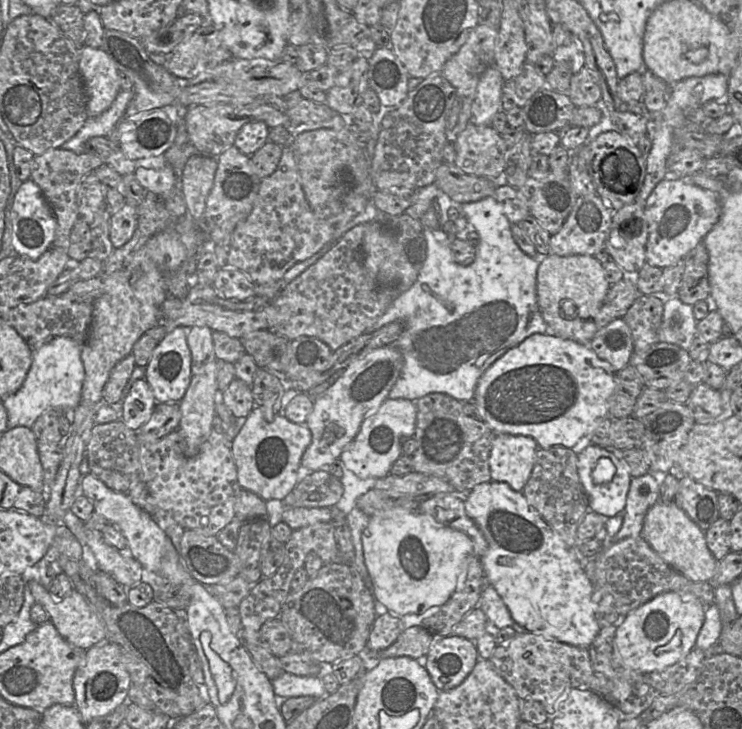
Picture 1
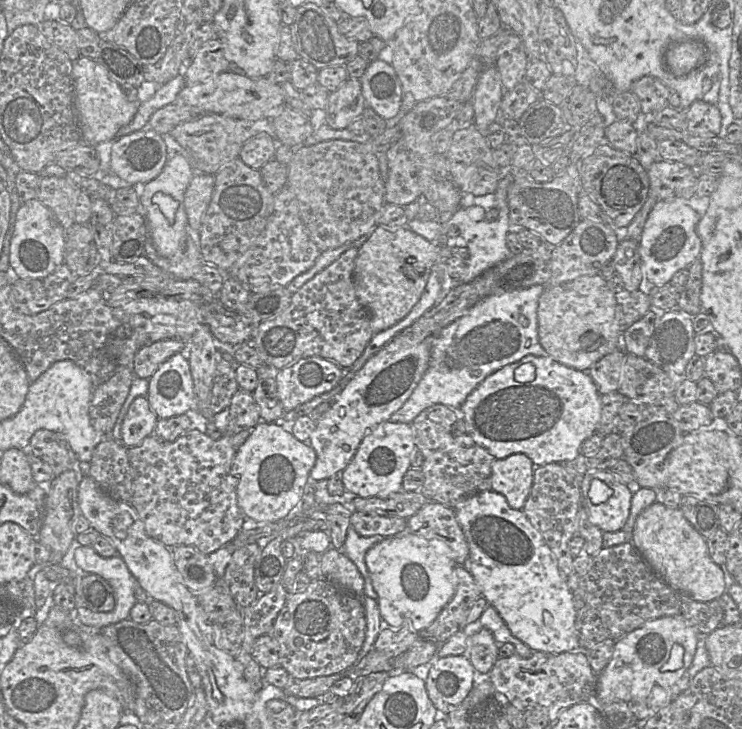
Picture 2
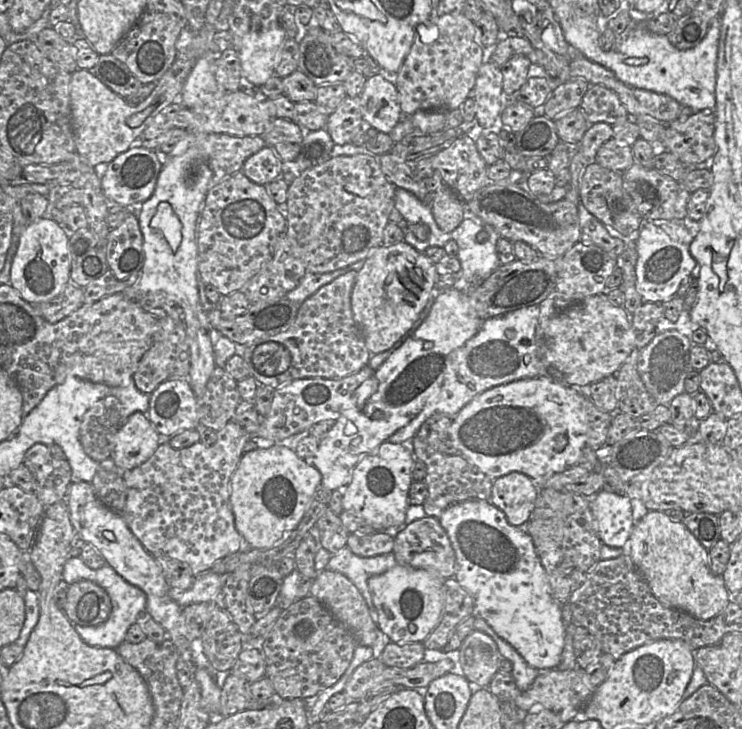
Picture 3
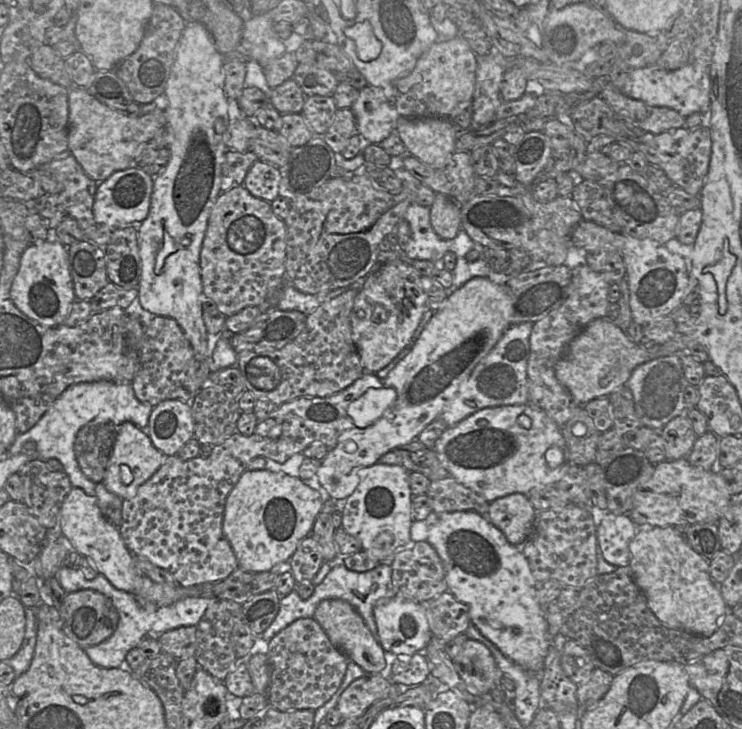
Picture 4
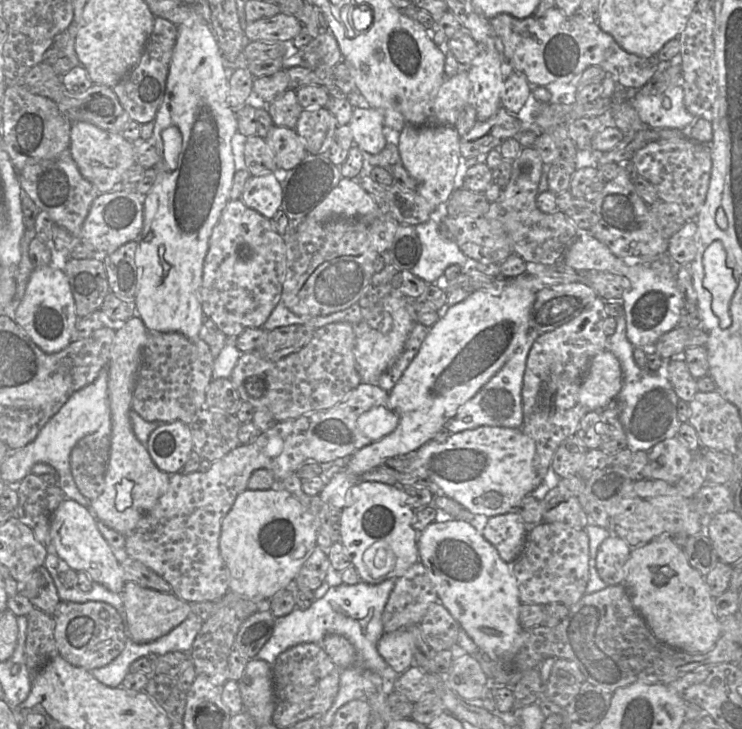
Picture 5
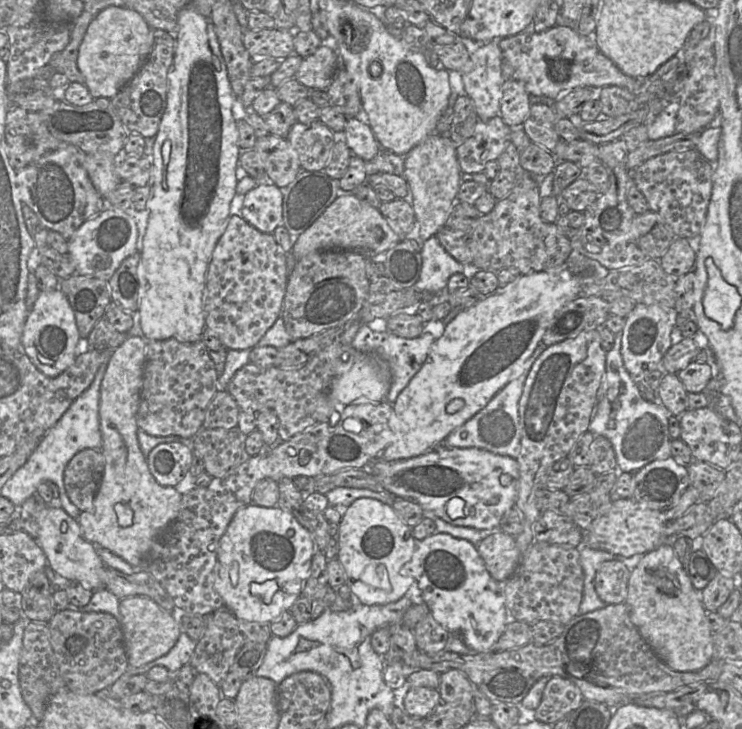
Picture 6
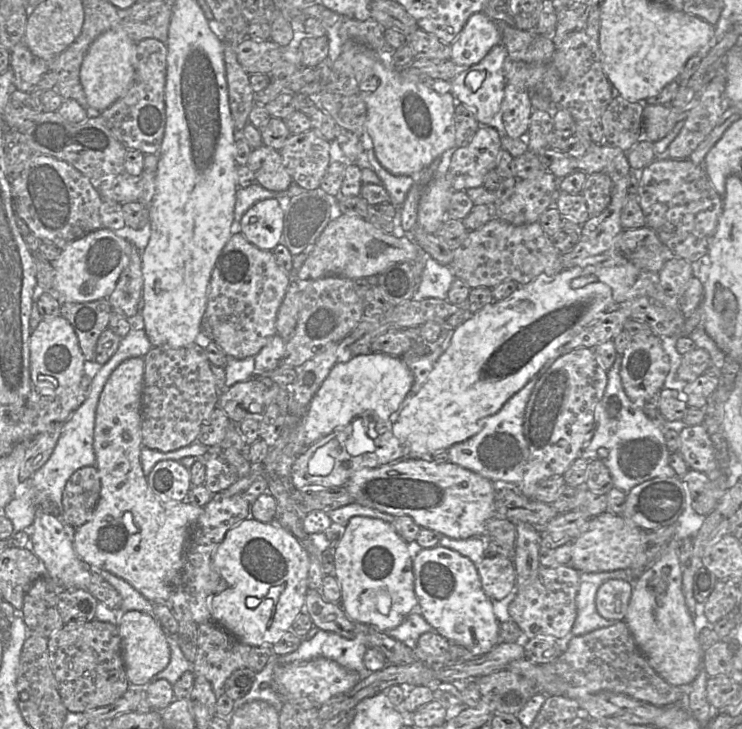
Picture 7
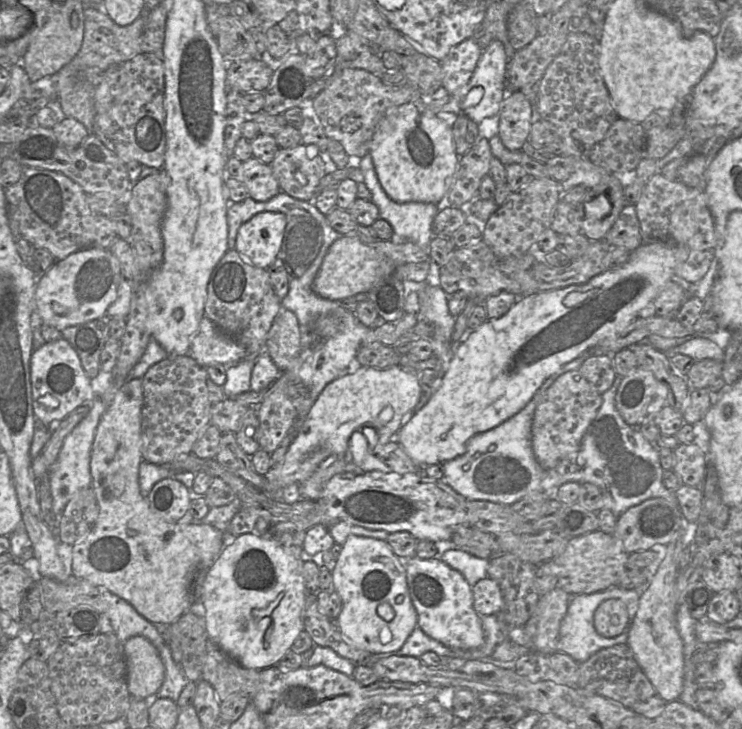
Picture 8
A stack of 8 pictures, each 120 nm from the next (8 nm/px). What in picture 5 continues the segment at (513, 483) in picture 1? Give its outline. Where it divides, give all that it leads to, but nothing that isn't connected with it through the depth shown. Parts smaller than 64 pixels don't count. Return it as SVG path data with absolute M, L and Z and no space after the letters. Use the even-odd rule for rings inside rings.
M516 511L488 518L483 537L492 544L500 558L514 563L523 550L529 528Z

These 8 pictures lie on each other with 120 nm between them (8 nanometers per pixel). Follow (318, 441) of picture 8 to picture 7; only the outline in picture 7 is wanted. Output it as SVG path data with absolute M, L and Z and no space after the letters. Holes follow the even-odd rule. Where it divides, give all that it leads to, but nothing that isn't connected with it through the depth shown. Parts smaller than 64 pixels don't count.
M370 352L364 355L352 355L347 362L338 361L322 383L312 399L303 417L305 445L310 446L317 440L336 433L366 412L374 412L378 419L387 421L396 412L413 386L413 375L402 358Z

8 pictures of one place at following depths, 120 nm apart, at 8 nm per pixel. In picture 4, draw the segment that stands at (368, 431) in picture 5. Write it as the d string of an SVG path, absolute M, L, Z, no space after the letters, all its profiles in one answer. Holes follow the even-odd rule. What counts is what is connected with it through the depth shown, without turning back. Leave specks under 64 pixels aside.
M382 384L381 390L370 389L352 402L348 408L348 414L355 426L367 428L380 419L395 399L396 392Z

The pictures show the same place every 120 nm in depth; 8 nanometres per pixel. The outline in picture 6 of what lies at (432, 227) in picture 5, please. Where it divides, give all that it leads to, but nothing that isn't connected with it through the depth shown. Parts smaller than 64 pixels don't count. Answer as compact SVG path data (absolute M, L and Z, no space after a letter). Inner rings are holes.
M436 236L422 243L422 265L418 280L413 286L418 292L437 293L446 289L449 278L455 273L470 276L472 271L454 259L441 246Z

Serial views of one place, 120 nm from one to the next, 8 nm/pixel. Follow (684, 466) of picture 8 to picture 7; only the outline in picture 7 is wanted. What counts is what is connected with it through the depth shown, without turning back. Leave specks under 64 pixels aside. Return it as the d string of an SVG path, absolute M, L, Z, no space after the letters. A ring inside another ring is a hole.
M704 424L684 426L679 433L680 454L689 469L704 473L711 480L719 477L712 440Z

